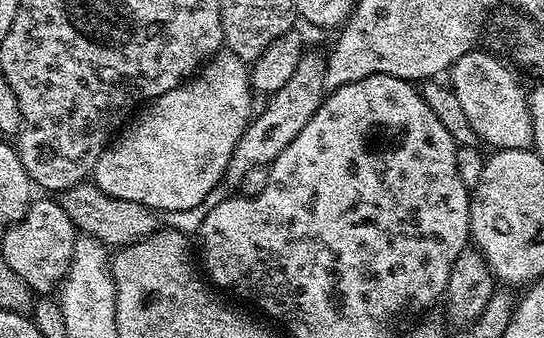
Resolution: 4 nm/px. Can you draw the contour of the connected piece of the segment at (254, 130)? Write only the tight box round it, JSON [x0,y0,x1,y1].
[226,50,326,182]

